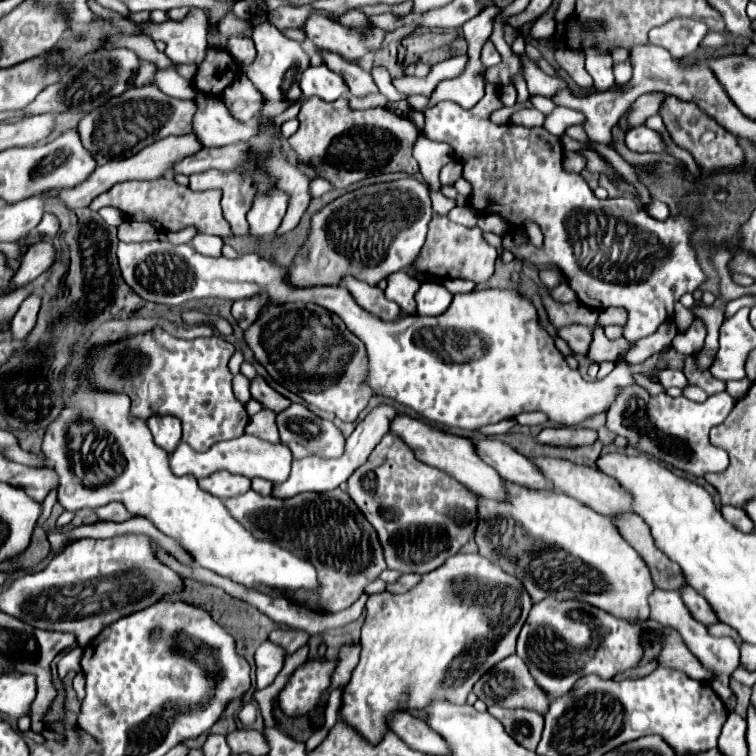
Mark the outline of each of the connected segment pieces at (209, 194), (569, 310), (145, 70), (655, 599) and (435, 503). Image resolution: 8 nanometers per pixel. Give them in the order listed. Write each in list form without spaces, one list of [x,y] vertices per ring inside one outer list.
[[[158,178],[158,180],[130,180],[120,182],[112,186],[108,192],[102,192],[96,196],[90,204],[92,210],[100,210],[104,206],[114,206],[126,214],[128,220],[140,220],[140,222],[152,222],[156,230],[160,232],[180,232],[188,226],[194,226],[198,234],[224,234],[232,236],[228,222],[222,216],[220,210],[220,196],[218,190],[206,190],[206,192],[194,192],[188,186],[180,186],[174,182],[174,178]]]
[[[542,288],[540,294],[544,298],[544,306],[548,310],[550,322],[556,328],[564,328],[564,326],[572,326],[572,324],[588,324],[588,326],[592,326],[598,320],[598,310],[586,308],[578,300],[568,302],[568,304],[558,304],[548,296],[548,288]]]
[[[142,60],[142,66],[140,66],[138,74],[136,74],[134,84],[136,84],[136,86],[146,86],[146,84],[150,84],[154,72],[156,72],[156,66],[150,64],[150,62],[146,62],[146,60]]]
[[[654,590],[652,596],[648,598],[648,602],[650,602],[650,620],[674,628],[682,636],[686,646],[692,650],[692,654],[700,660],[700,664],[704,664],[706,670],[714,672],[713,680],[718,680],[729,686],[730,676],[738,668],[738,656],[740,656],[738,644],[732,638],[714,638],[714,636],[710,636],[706,626],[696,622],[690,616],[690,612],[684,608],[680,592],[676,592],[676,590]]]
[[[386,434],[368,460],[348,478],[348,494],[376,528],[390,570],[426,574],[442,566],[476,528],[476,498],[452,476],[422,464],[394,434]]]

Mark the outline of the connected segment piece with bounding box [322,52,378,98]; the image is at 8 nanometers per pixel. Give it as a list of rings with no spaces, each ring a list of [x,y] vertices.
[[[322,52],[322,56],[324,56],[324,64],[344,78],[344,82],[348,84],[352,96],[364,98],[368,94],[376,94],[378,92],[378,86],[374,84],[370,72],[362,70],[358,64],[346,62],[342,56],[332,54],[332,52]]]

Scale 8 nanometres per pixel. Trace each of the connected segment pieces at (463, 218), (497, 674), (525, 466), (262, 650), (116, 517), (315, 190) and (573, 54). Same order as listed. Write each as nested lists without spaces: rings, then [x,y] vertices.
[[[456,206],[448,212],[448,220],[462,224],[462,226],[476,226],[478,214],[470,206]]]
[[[516,654],[504,658],[500,664],[496,664],[492,670],[488,670],[484,674],[484,678],[480,680],[480,684],[474,686],[474,694],[486,706],[500,704],[504,708],[528,708],[528,710],[534,710],[540,714],[546,714],[548,706],[550,706],[548,696],[544,696],[542,688],[534,682],[532,674],[528,672],[528,666],[524,666],[524,660],[520,660]]]
[[[468,438],[474,442],[476,454],[486,460],[488,466],[496,468],[502,478],[516,482],[526,488],[548,488],[548,480],[540,474],[540,470],[532,464],[530,458],[518,454],[500,438]]]
[[[266,640],[264,644],[260,644],[260,648],[254,654],[256,660],[256,674],[258,674],[258,690],[270,686],[274,682],[274,678],[278,676],[278,672],[284,666],[284,650],[276,644],[272,644],[270,640]]]
[[[110,502],[110,504],[106,504],[106,506],[96,508],[94,512],[96,512],[96,516],[98,516],[100,520],[110,520],[110,522],[124,522],[124,520],[134,518],[134,516],[124,508],[124,504],[120,504],[120,502]]]
[[[314,178],[312,184],[310,184],[310,190],[312,190],[312,196],[318,198],[318,196],[324,196],[326,192],[330,192],[330,190],[332,190],[332,184],[328,184],[328,180]]]
[[[560,48],[560,50],[556,50],[556,62],[560,68],[564,68],[572,76],[572,80],[578,86],[588,88],[588,72],[584,68],[584,52],[582,50]]]

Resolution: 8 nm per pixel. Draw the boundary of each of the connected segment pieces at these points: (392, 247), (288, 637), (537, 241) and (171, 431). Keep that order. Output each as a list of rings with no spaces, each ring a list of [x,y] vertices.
[[[400,178],[396,182],[372,184],[348,192],[312,216],[310,234],[306,238],[308,246],[304,246],[306,254],[296,256],[290,268],[290,280],[294,286],[316,286],[316,284],[338,286],[340,278],[350,274],[370,286],[376,286],[380,280],[388,278],[398,270],[408,268],[416,260],[426,242],[430,218],[432,218],[432,204],[428,196],[428,186],[416,178]]]
[[[274,630],[270,634],[270,640],[280,644],[288,654],[292,654],[300,646],[304,646],[308,642],[308,638],[310,636],[304,630]]]
[[[526,220],[524,225],[526,229],[525,231],[528,234],[532,244],[534,244],[536,247],[541,247],[543,244],[543,234],[540,227],[535,222],[532,222],[532,220]]]
[[[152,416],[146,420],[146,424],[154,436],[154,442],[166,452],[172,452],[182,438],[180,420],[174,416]]]

